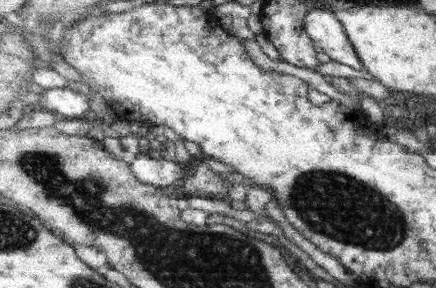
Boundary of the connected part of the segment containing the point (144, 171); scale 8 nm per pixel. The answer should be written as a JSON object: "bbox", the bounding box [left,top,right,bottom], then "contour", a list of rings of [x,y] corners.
{"bbox":[131,154,184,187],"contour":[[[139,154],[131,163],[135,176],[144,183],[156,187],[170,187],[178,179],[184,179],[184,167],[178,162],[152,159],[147,154]]]}

